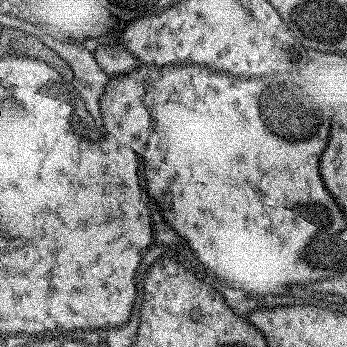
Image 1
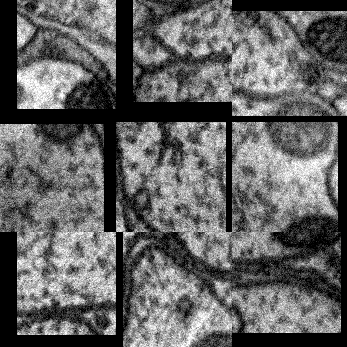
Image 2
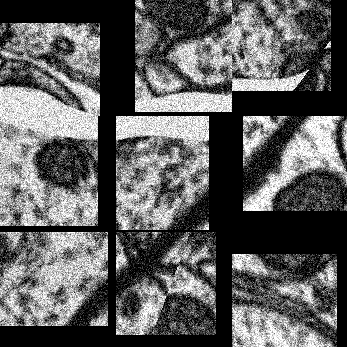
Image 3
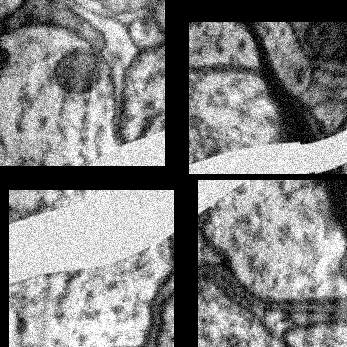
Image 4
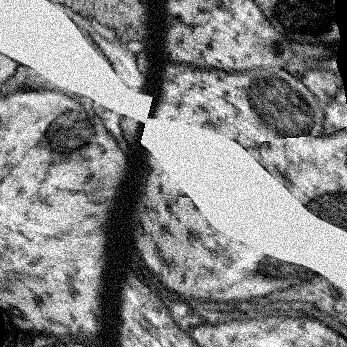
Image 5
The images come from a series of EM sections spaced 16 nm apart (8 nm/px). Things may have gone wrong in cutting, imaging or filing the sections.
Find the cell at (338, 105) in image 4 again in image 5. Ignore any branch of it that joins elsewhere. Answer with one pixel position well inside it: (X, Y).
(322, 84)

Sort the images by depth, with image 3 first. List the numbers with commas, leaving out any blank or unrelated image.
3, 2, 1, 5, 4

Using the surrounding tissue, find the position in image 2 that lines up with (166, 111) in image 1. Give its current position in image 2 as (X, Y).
(180, 126)

